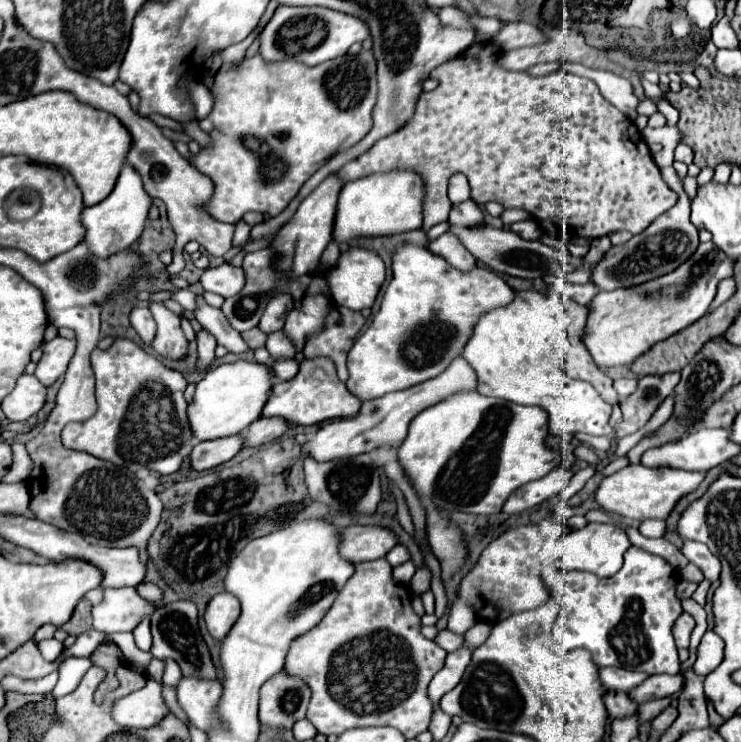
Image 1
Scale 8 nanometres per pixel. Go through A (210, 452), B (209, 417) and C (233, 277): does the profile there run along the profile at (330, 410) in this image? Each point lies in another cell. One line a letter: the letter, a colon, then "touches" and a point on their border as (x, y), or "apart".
A: apart
B: touches (266, 399)
C: apart

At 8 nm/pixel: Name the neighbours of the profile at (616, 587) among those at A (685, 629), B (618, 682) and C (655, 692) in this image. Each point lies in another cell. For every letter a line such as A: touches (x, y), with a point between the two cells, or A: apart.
A: touches (672, 631)
B: touches (625, 669)
C: touches (663, 673)

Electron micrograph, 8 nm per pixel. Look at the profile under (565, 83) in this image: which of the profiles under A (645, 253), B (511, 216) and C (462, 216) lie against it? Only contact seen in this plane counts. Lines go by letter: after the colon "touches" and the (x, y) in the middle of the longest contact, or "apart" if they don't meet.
A: touches (665, 210)
B: touches (514, 207)
C: touches (475, 202)

